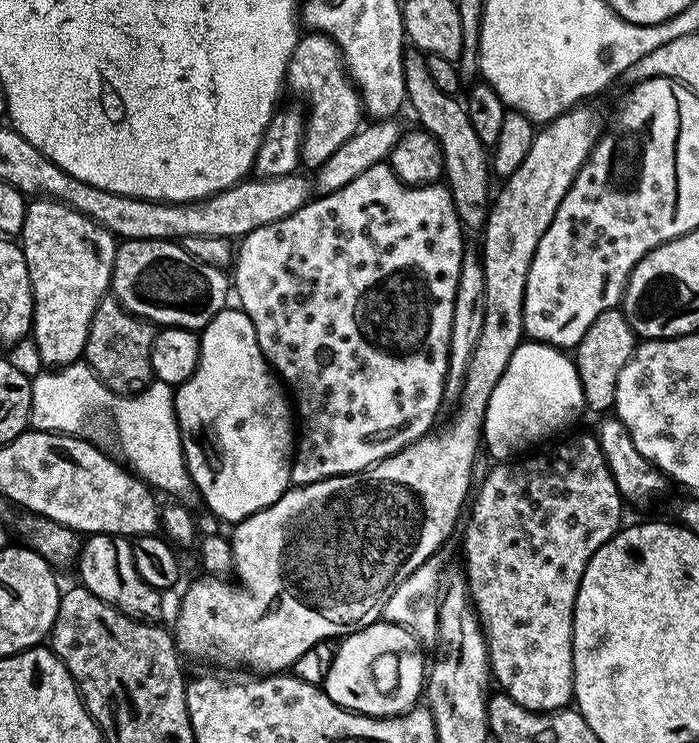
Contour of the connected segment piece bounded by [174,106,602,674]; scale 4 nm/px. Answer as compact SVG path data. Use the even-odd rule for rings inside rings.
M588 106L569 108L556 120L548 121L537 131L530 146L530 154L526 154L522 166L518 166L518 170L514 170L514 174L507 176L501 183L504 185L501 186L500 193L498 193L498 188L494 199L491 201L488 209L488 221L482 229L482 237L484 236L482 259L486 274L486 318L482 321L482 335L478 338L478 346L474 346L474 358L470 358L470 366L464 379L464 389L455 405L457 408L456 413L452 416L452 421L445 428L437 427L435 430L429 431L427 436L420 437L412 444L407 444L405 448L395 452L393 456L387 456L384 460L379 460L377 464L372 464L360 472L351 472L349 476L331 476L318 482L289 487L288 491L282 493L278 498L278 502L274 502L269 508L264 508L261 512L256 512L253 516L247 516L246 519L239 521L233 527L236 529L230 532L230 539L232 541L234 572L235 575L240 575L241 584L231 584L228 578L217 578L215 575L208 574L203 577L205 580L196 580L185 590L184 597L180 600L180 609L176 612L176 628L174 627L177 653L183 654L185 657L187 657L186 655L193 656L196 660L217 660L220 664L241 664L244 668L253 668L256 671L253 673L256 674L283 673L285 670L291 669L292 664L298 662L298 658L302 658L302 654L306 654L306 650L310 650L310 646L323 640L335 641L337 638L349 636L352 632L357 632L366 626L377 623L383 617L384 607L390 594L394 594L394 590L405 578L414 574L414 570L418 570L418 566L422 566L427 560L431 560L437 555L436 551L443 546L448 535L455 530L456 523L460 520L460 511L463 508L465 511L470 500L470 493L474 488L472 467L476 464L476 451L479 453L482 448L484 415L486 414L486 406L490 402L490 394L494 394L494 386L498 386L498 378L502 378L502 370L506 370L506 362L510 362L510 354L514 354L514 350L518 350L518 346L525 339L524 295L526 294L526 278L530 274L530 262L534 262L534 250L538 250L538 242L542 238L542 234L546 234L550 222L554 222L554 214L558 210L558 206L562 206L562 198L566 198L574 178L588 161L592 147L596 145L597 140L602 135L599 110L584 107Z

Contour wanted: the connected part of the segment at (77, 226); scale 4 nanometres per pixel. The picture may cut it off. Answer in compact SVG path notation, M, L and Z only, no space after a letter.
M32 198L28 200L26 222L22 226L18 243L24 249L26 270L30 274L32 287L32 330L30 340L36 343L41 365L63 366L75 364L84 355L86 338L90 334L90 322L94 310L109 295L112 287L112 267L118 247L117 237L107 232L98 222L86 214L53 198Z

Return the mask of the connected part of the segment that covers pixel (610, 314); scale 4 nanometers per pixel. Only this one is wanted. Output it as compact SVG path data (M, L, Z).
M619 307L598 314L598 318L590 322L590 330L586 330L582 342L574 350L578 378L582 382L582 394L589 413L608 414L615 409L618 374L622 374L622 366L626 366L626 362L630 362L635 354L637 343L636 331Z

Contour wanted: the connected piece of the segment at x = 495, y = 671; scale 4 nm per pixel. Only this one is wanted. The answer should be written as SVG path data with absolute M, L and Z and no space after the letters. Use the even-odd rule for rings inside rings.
M595 435L576 436L565 444L557 446L553 452L545 456L540 454L528 454L523 458L517 458L511 462L500 462L488 472L484 481L479 481L474 492L474 499L470 504L472 517L468 520L468 529L464 532L464 565L462 571L464 579L468 581L468 593L472 596L472 604L476 608L476 615L480 618L480 624L484 628L484 637L488 643L488 663L491 675L501 684L503 695L514 698L518 706L522 706L531 712L558 712L562 708L569 707L573 703L572 695L572 615L574 614L574 602L578 594L578 586L582 582L582 574L594 558L594 554L603 544L615 536L622 527L620 521L620 504L622 497L614 478L610 474L610 466L602 454L602 446L597 442Z

